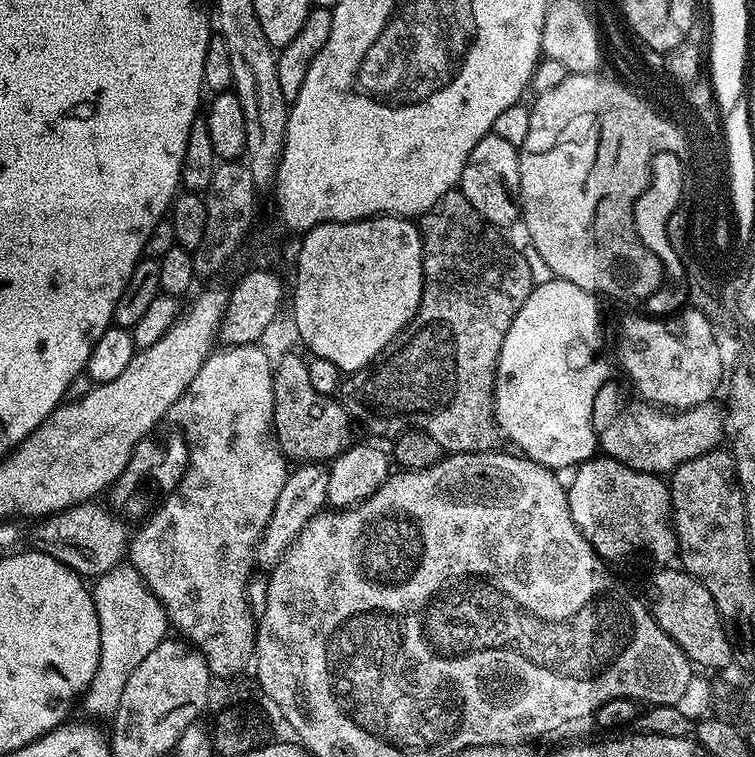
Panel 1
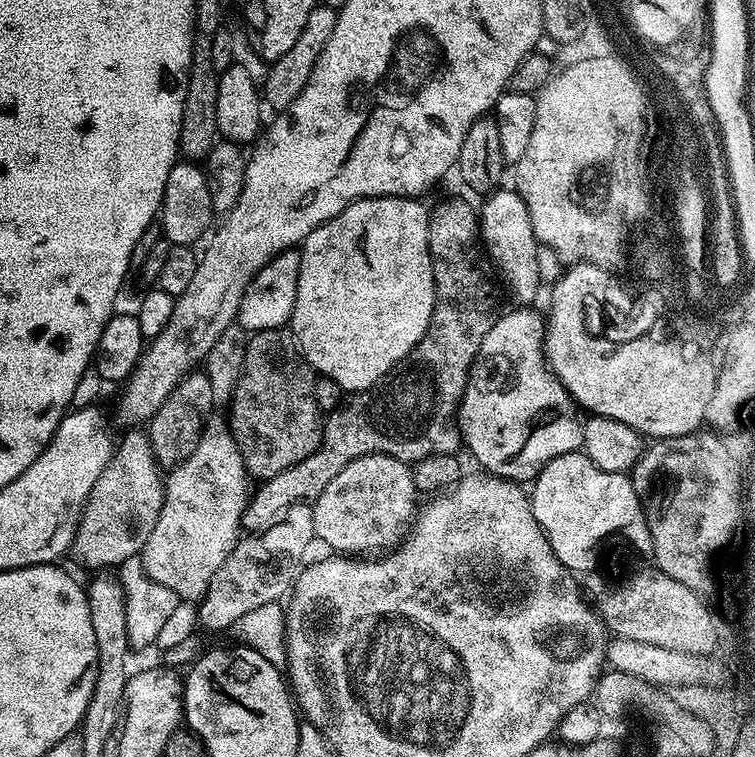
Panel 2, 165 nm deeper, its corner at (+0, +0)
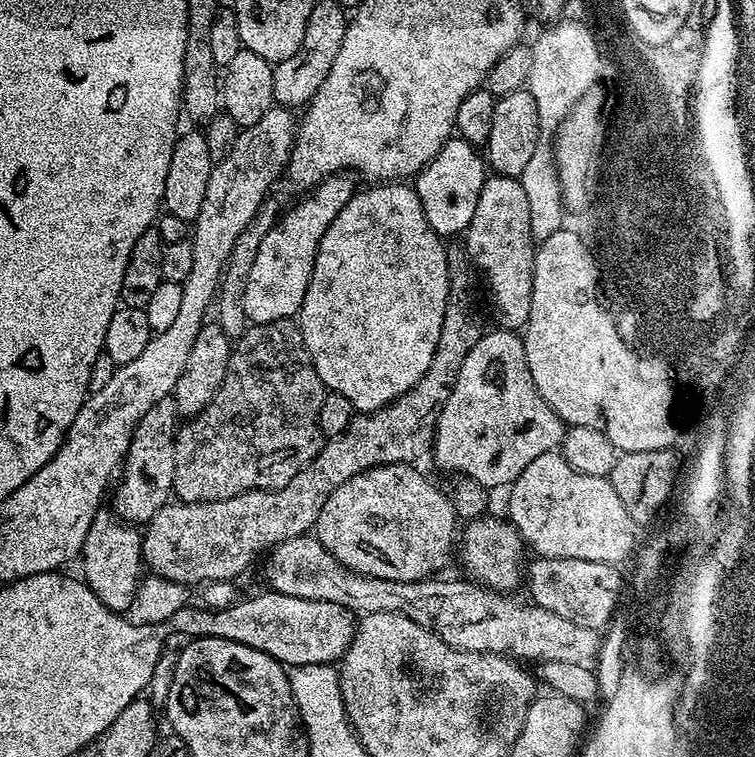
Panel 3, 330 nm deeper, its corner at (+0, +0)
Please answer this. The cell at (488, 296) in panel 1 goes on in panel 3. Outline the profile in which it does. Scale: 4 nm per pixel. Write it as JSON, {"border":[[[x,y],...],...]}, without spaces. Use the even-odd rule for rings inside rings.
{"border":[[[463,247],[447,249],[448,254],[448,297],[446,298],[446,314],[442,318],[442,330],[438,334],[438,346],[434,350],[434,358],[430,358],[430,366],[426,366],[426,374],[418,378],[410,390],[406,390],[396,400],[390,401],[385,408],[376,412],[366,412],[353,415],[350,426],[341,436],[331,437],[320,449],[320,453],[286,486],[267,492],[254,490],[240,492],[234,498],[225,500],[210,500],[203,504],[182,504],[169,502],[165,504],[154,518],[149,520],[142,532],[142,560],[147,571],[154,576],[177,580],[179,584],[193,586],[204,584],[207,580],[232,580],[240,576],[252,564],[252,559],[261,552],[284,540],[295,536],[311,533],[316,527],[316,519],[320,516],[326,498],[342,482],[350,482],[358,474],[371,468],[386,466],[387,464],[412,464],[420,455],[431,453],[432,441],[436,438],[436,423],[440,417],[442,406],[446,398],[450,398],[450,390],[458,378],[458,370],[462,370],[462,362],[466,362],[466,354],[474,350],[486,331],[484,316],[480,313],[480,296],[476,293],[478,280],[469,261],[468,253]]]}

